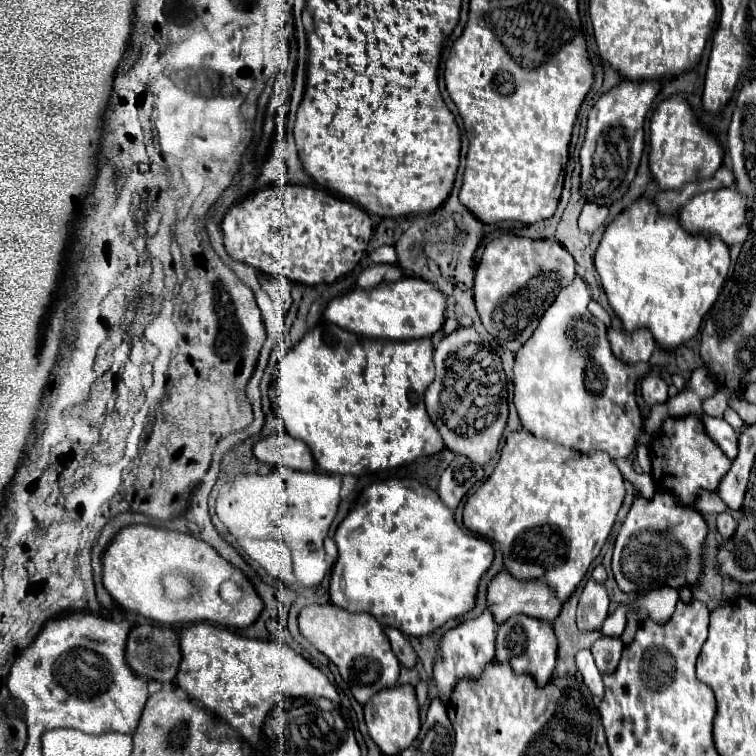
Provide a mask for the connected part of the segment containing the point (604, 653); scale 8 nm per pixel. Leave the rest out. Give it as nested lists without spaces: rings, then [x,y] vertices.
[[[602,636],[600,640],[596,640],[596,644],[592,646],[592,654],[594,654],[598,670],[602,674],[612,674],[612,670],[616,670],[618,662],[620,662],[622,650],[624,650],[624,646],[622,646],[620,638]]]

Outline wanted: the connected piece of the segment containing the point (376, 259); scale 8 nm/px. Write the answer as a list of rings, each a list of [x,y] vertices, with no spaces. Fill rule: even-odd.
[[[380,246],[370,254],[374,264],[396,264],[396,250],[392,246]]]

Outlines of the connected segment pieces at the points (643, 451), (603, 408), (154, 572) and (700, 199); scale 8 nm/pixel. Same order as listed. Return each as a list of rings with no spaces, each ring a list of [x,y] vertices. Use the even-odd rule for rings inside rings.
[[[640,446],[640,448],[636,450],[636,464],[642,468],[644,474],[652,468],[652,464],[650,464],[650,452],[648,452],[646,446]]]
[[[576,276],[560,290],[540,318],[532,338],[516,352],[514,406],[522,426],[538,438],[560,442],[580,452],[606,452],[628,466],[628,456],[644,444],[644,420],[636,402],[636,380],[654,367],[620,362],[608,344],[606,326],[588,312],[590,292]]]
[[[142,524],[126,526],[108,546],[102,566],[104,586],[120,606],[162,624],[212,622],[226,628],[246,628],[260,616],[264,608],[250,580],[238,568],[226,562],[212,546],[190,534]],[[186,580],[192,586],[190,594],[182,584]],[[226,580],[240,586],[244,600],[234,604],[222,600],[220,584]]]
[[[732,184],[718,190],[708,190],[702,194],[696,194],[690,198],[690,202],[680,210],[678,214],[682,226],[688,232],[704,232],[704,234],[716,234],[720,236],[728,246],[742,244],[748,236],[748,224],[746,224],[746,198],[740,194],[740,190]]]

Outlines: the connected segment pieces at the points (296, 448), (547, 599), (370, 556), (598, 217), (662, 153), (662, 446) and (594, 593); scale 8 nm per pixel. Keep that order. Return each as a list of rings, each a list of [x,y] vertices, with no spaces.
[[[276,434],[270,438],[262,438],[254,446],[254,456],[260,462],[272,466],[284,466],[290,470],[314,470],[314,458],[308,446],[288,434]]]
[[[502,570],[488,586],[488,610],[494,614],[496,624],[506,622],[514,614],[526,614],[532,618],[554,620],[560,614],[562,602],[556,602],[556,594],[544,582],[516,582]]]
[[[388,480],[372,484],[360,494],[334,534],[338,560],[332,568],[330,602],[348,612],[370,612],[382,626],[396,626],[408,636],[428,636],[448,620],[470,612],[476,604],[480,578],[494,560],[492,544],[484,538],[468,536],[454,522],[452,510],[440,502],[436,490],[418,480]]]
[[[586,202],[578,220],[580,230],[584,230],[586,234],[596,232],[598,228],[604,226],[604,220],[608,216],[608,208],[606,206],[596,206],[594,202]]]
[[[682,94],[660,102],[650,120],[650,170],[662,190],[680,188],[698,178],[710,178],[722,166],[724,150],[718,138],[704,130]]]
[[[688,414],[680,418],[664,420],[658,438],[654,442],[654,482],[662,492],[670,492],[682,506],[694,506],[700,492],[716,492],[720,480],[730,470],[730,460],[720,446],[706,434],[698,416]]]
[[[588,578],[580,594],[576,610],[576,626],[580,632],[600,632],[604,618],[608,616],[608,592],[602,584]]]

